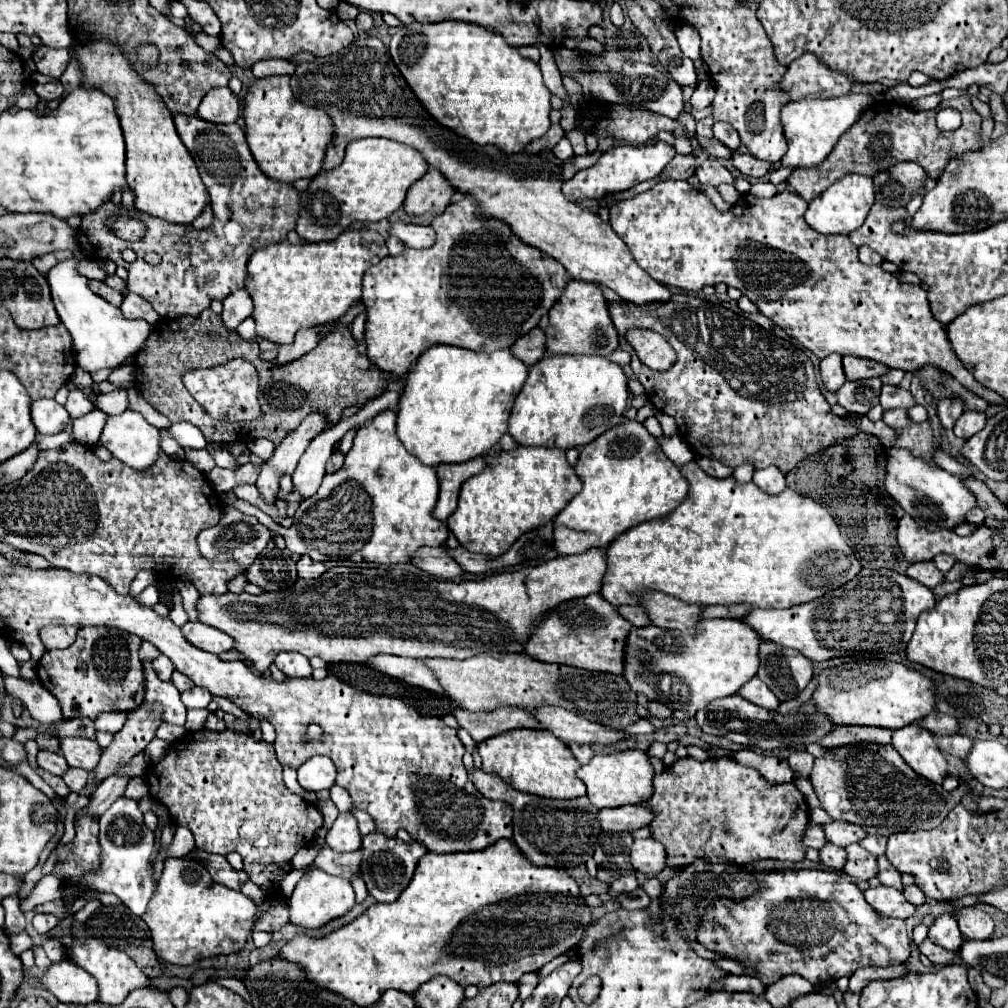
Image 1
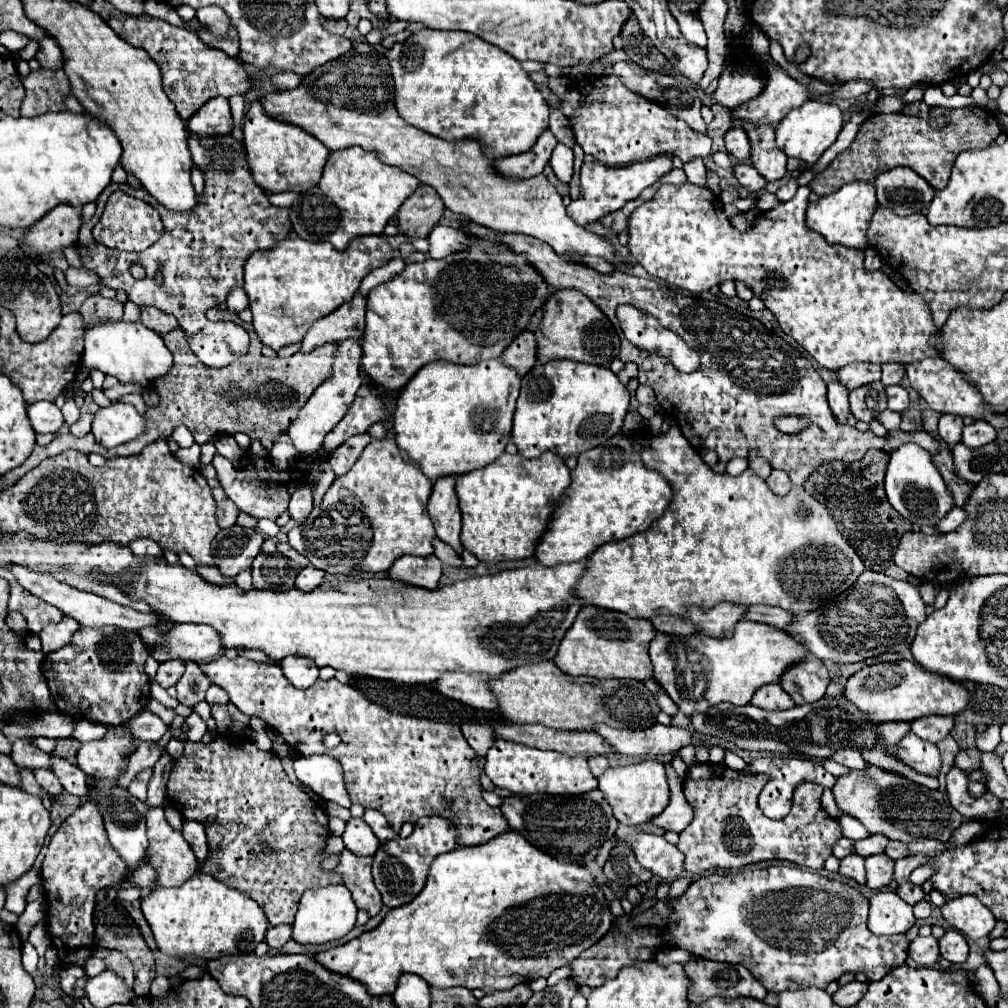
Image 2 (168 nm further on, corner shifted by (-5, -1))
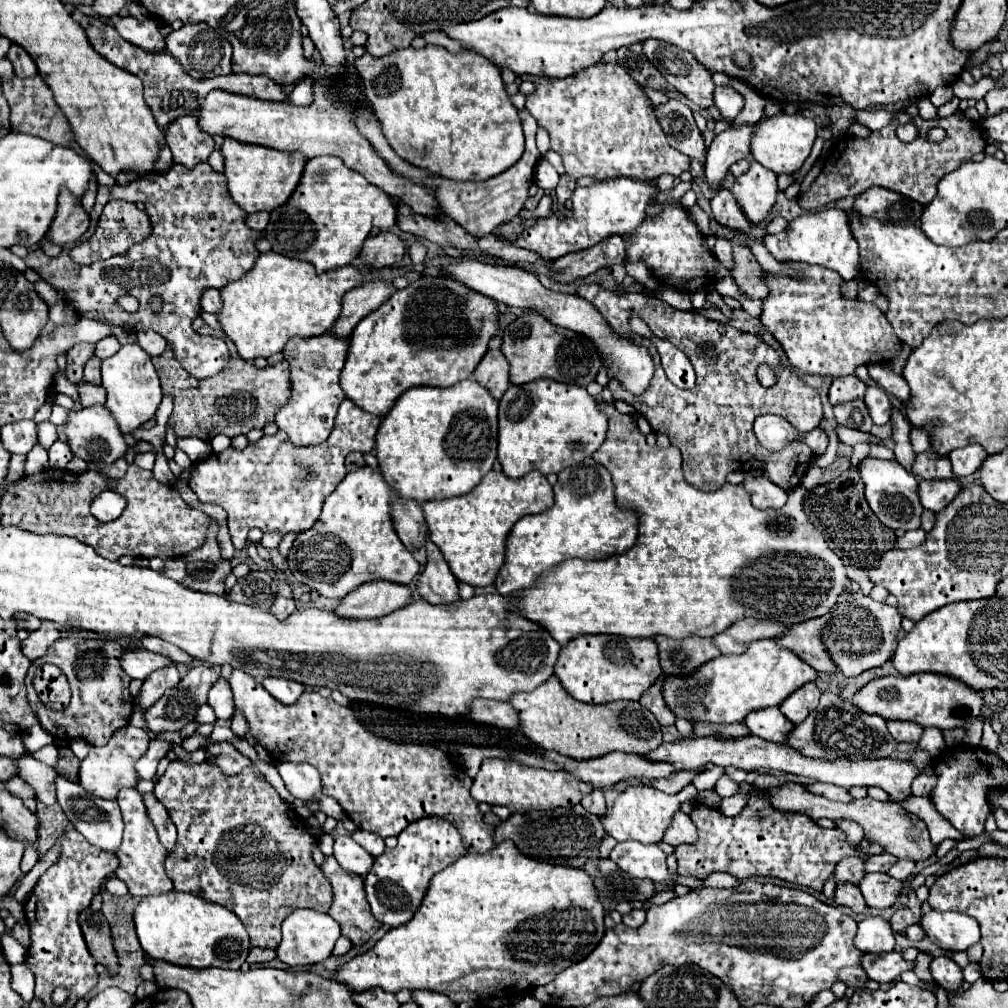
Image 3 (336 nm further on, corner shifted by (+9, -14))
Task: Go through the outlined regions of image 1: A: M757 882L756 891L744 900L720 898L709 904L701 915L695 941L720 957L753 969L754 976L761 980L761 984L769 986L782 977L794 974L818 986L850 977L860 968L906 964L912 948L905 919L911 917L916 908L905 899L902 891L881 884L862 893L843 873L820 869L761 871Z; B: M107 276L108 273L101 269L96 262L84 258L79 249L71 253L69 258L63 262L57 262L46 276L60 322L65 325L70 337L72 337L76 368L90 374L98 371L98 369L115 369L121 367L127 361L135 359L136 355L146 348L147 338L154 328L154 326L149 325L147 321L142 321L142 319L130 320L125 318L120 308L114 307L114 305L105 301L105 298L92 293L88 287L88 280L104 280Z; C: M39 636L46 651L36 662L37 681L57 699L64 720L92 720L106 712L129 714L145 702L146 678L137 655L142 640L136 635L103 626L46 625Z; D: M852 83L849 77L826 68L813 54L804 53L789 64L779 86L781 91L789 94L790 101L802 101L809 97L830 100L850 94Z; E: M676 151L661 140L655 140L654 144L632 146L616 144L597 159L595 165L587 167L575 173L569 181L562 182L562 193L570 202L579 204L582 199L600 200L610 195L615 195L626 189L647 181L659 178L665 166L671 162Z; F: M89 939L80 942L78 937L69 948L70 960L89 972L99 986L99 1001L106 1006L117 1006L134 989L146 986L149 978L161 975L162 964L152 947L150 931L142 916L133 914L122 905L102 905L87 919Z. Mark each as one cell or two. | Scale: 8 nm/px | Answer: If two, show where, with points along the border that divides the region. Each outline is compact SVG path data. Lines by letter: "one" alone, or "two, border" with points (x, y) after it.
A: two, border (864, 893), (864, 900), (878, 914), (892, 919), (904, 920)
B: two, border (84, 258), (77, 265), (76, 270), (88, 279)
C: two, border (78, 628), (75, 639), (68, 646), (61, 649), (46, 650)
D: one
E: one
F: two, border (91, 938), (100, 938), (106, 944), (126, 952), (148, 978)

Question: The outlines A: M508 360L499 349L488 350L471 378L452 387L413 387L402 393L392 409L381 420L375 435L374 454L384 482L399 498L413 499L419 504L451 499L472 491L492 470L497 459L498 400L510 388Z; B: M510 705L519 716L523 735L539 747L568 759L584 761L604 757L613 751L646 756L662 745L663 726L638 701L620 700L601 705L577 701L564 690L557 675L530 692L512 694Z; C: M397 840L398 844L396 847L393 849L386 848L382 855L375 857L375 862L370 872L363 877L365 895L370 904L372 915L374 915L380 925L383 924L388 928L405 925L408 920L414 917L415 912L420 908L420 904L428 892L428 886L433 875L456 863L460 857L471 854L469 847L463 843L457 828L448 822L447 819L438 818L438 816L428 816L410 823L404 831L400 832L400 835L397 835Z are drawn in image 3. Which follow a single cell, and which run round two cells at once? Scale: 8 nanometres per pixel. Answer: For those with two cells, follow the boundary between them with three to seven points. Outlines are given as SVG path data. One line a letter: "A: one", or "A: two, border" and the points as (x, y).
A: two, border (471, 378), (479, 382), (497, 400)
B: one
C: one

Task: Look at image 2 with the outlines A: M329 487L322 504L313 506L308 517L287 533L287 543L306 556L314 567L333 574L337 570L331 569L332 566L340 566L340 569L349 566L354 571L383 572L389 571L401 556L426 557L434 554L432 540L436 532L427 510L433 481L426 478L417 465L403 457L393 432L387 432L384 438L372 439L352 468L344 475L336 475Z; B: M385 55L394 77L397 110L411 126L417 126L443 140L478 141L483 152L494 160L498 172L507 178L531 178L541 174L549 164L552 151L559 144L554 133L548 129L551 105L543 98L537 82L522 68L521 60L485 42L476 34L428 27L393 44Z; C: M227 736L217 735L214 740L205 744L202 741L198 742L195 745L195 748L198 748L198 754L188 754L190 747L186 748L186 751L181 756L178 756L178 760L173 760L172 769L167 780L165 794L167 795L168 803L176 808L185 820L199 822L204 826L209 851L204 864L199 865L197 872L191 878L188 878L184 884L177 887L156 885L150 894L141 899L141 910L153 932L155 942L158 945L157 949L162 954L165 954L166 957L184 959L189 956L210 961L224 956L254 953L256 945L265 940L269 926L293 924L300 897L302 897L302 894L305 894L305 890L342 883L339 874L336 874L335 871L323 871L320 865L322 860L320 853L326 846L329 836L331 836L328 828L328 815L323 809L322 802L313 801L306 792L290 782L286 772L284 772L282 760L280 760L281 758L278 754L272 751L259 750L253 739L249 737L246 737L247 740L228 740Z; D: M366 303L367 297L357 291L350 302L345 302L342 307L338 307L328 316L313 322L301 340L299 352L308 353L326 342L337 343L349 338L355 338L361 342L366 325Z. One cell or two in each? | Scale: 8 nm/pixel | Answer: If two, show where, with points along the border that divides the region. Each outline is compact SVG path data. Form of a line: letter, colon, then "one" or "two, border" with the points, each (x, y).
A: one
B: two, border (547, 129), (525, 151), (512, 153), (494, 160)
C: two, border (198, 869), (213, 875), (233, 889), (243, 891), (264, 912), (269, 925)
D: one

